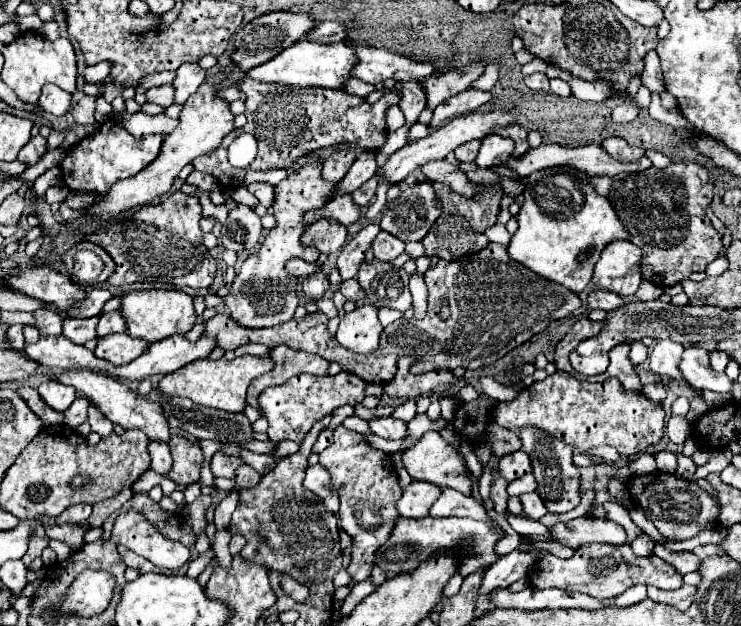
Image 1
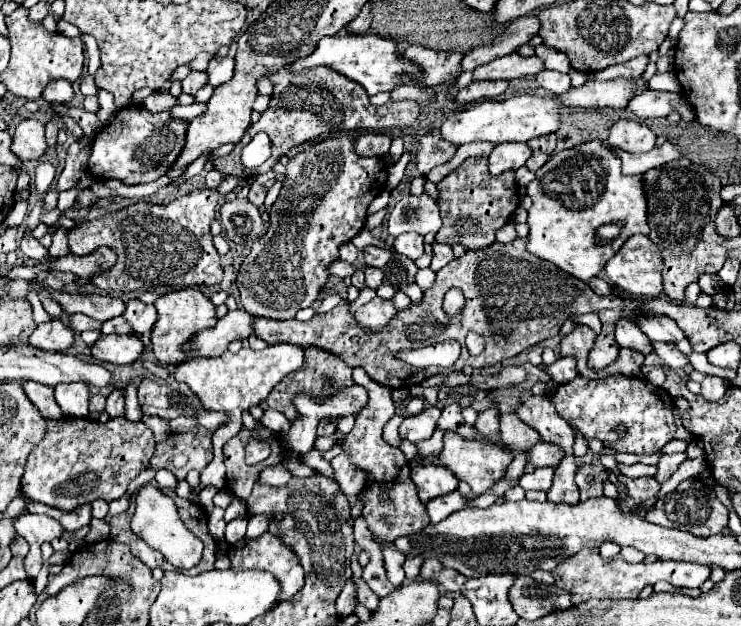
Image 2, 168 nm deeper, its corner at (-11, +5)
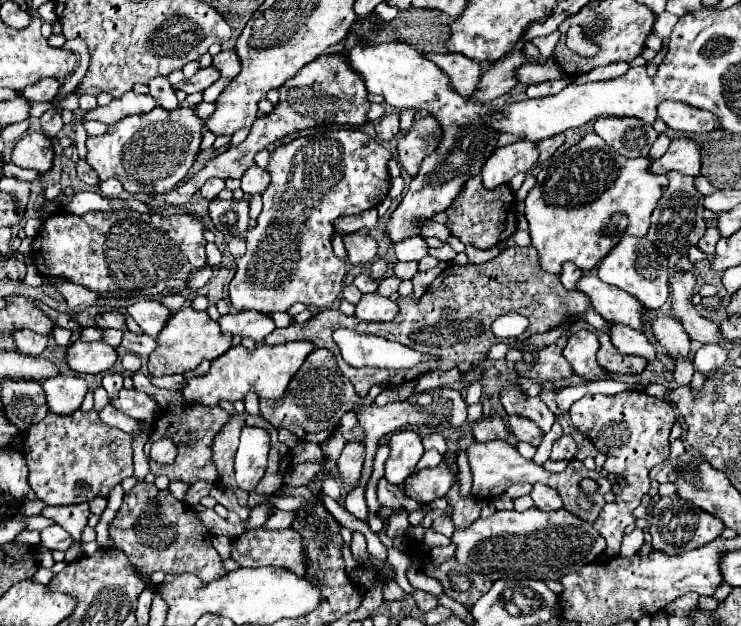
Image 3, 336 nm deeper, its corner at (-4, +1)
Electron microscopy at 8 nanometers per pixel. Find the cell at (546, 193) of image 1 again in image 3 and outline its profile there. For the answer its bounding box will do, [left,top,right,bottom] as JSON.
[526,132,668,274]

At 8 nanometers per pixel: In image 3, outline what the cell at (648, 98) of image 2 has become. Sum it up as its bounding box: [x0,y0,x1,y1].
[658,100,720,132]

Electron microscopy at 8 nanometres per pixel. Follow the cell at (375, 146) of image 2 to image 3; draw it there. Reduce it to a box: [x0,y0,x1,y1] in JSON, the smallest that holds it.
[376,112,400,140]

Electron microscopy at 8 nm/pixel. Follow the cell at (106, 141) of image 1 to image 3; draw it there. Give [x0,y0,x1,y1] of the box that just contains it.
[86,108,204,194]

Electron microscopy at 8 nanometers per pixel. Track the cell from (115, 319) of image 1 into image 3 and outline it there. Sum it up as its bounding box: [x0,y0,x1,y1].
[126,298,172,336]

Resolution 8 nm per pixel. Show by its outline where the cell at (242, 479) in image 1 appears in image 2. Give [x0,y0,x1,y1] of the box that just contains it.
[257,464,291,486]

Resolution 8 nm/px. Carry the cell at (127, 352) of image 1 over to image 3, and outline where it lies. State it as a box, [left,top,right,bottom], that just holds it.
[66,340,116,374]

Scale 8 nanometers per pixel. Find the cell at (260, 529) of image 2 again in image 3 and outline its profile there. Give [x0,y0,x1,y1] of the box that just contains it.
[264,510,296,528]

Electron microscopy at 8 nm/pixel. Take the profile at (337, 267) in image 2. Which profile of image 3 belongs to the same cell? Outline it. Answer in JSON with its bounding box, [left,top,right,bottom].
[354,274,378,292]

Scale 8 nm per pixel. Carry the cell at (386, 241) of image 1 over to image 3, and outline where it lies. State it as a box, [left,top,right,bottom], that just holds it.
[394,236,428,262]

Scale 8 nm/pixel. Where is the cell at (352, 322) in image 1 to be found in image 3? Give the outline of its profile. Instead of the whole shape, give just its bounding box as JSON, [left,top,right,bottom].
[354,294,398,322]

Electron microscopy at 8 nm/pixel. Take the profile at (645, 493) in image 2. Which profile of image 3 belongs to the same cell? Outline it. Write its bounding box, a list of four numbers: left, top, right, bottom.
[570,392,676,558]

